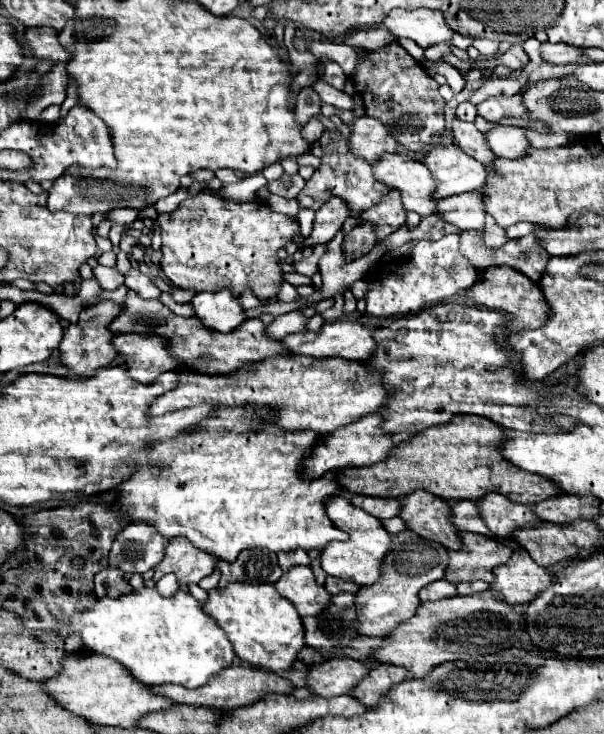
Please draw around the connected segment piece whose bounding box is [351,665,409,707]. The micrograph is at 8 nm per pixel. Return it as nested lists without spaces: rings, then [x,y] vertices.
[[[379,665],[379,667],[371,669],[371,673],[355,687],[355,691],[351,695],[369,707],[375,707],[389,693],[389,689],[393,685],[397,685],[405,679],[409,679],[409,671],[405,667]]]

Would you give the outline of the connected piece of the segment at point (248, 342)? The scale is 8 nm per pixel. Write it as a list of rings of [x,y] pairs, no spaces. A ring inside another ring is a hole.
[[[135,291],[127,293],[125,309],[111,323],[111,329],[115,333],[143,333],[143,335],[145,333],[157,333],[161,337],[167,337],[175,357],[179,357],[179,363],[189,365],[193,371],[207,369],[209,373],[233,373],[233,371],[239,371],[241,367],[251,369],[251,365],[257,365],[259,361],[263,361],[267,357],[287,355],[285,345],[267,335],[267,325],[261,319],[247,319],[235,331],[219,333],[215,329],[207,329],[205,325],[201,325],[201,321],[197,317],[175,315],[159,299],[141,299]],[[203,353],[211,355],[209,363],[199,361],[199,357]]]

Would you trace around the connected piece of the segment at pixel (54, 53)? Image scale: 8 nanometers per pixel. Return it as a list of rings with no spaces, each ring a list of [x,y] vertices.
[[[27,29],[25,31],[27,43],[39,59],[53,59],[53,61],[69,61],[71,51],[63,49],[59,43],[59,33],[55,29]]]

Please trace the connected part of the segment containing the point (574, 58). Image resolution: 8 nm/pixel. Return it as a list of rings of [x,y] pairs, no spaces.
[[[543,43],[541,55],[545,61],[553,65],[565,65],[565,63],[583,63],[587,57],[585,53],[575,45],[563,45],[563,43]]]

